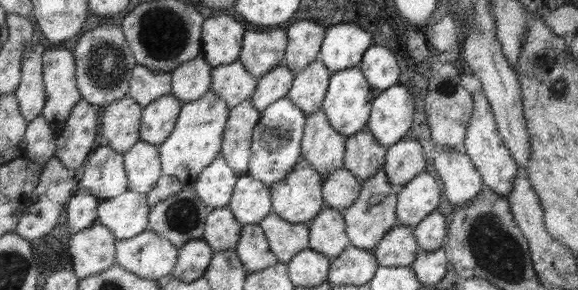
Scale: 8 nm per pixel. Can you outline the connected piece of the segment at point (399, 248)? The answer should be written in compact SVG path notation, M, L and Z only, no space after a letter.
M392 226L370 253L378 266L406 267L414 261L417 250L411 227Z

